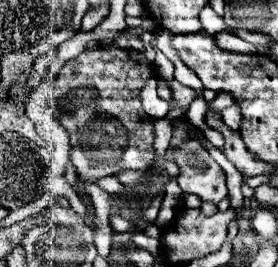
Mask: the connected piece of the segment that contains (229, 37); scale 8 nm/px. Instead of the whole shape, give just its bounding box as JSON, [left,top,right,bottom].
[214,31,246,51]

